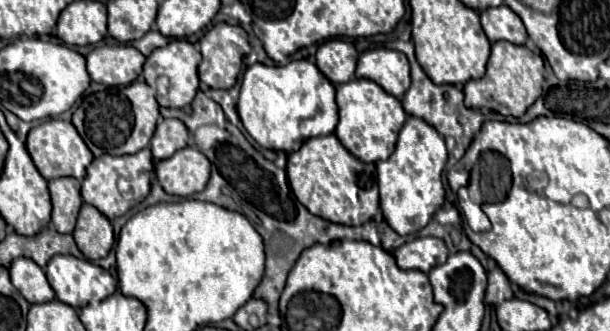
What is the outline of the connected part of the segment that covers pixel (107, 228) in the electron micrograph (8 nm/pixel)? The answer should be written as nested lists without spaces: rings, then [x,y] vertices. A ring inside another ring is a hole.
[[[84,204],[74,228],[74,240],[88,260],[106,258],[114,244],[114,232],[110,220],[92,204]]]

